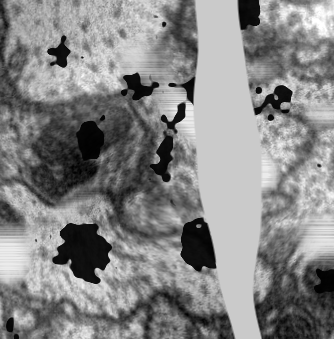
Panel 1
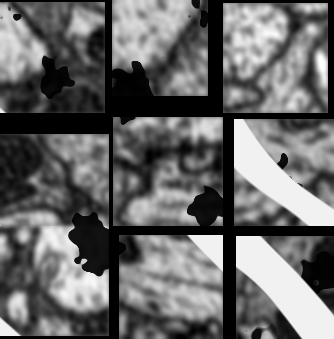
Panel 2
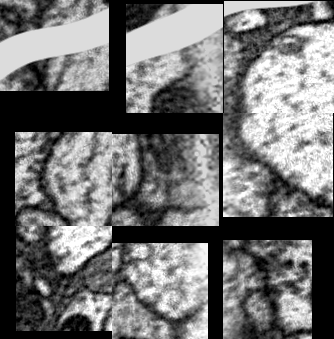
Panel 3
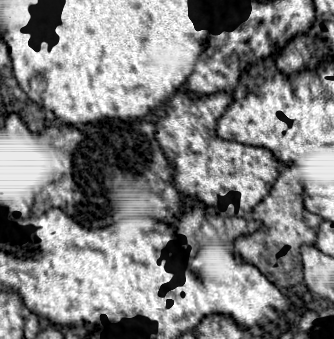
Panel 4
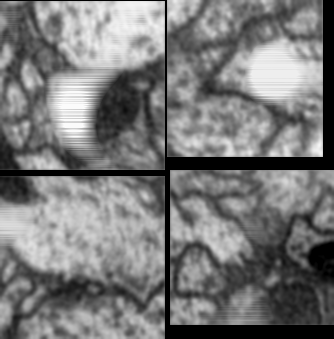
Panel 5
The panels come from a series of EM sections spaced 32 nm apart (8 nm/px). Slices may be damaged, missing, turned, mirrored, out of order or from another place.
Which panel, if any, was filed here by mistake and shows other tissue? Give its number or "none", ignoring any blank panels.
none

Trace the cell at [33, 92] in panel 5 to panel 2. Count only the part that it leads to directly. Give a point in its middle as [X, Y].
[18, 301]

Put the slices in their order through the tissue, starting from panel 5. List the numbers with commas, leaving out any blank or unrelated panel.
5, 4, 3, 2, 1

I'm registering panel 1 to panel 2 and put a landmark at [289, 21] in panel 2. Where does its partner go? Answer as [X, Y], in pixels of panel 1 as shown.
[299, 130]

